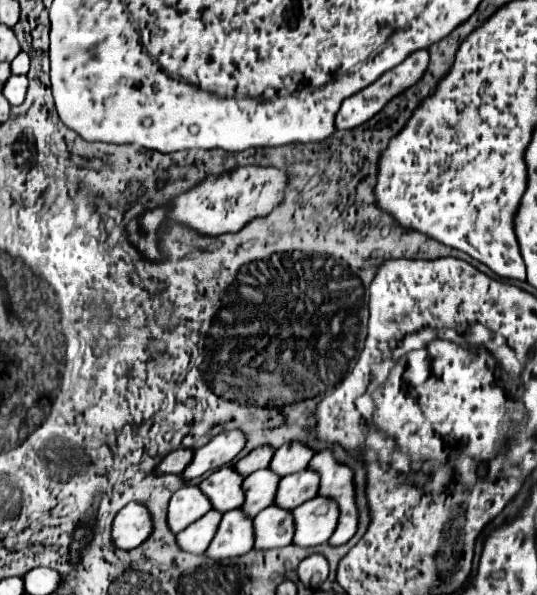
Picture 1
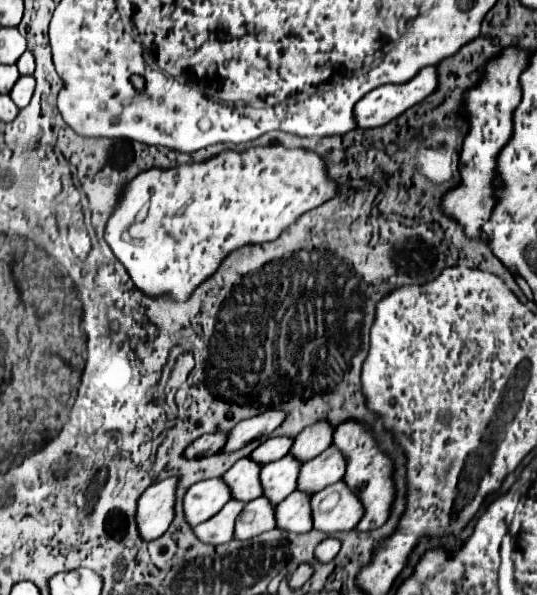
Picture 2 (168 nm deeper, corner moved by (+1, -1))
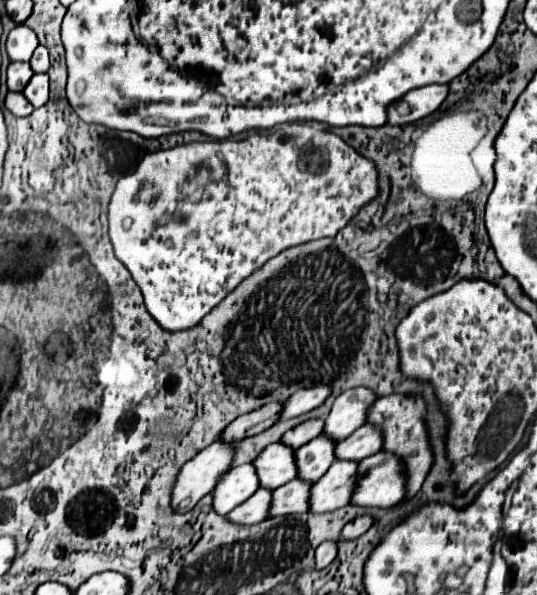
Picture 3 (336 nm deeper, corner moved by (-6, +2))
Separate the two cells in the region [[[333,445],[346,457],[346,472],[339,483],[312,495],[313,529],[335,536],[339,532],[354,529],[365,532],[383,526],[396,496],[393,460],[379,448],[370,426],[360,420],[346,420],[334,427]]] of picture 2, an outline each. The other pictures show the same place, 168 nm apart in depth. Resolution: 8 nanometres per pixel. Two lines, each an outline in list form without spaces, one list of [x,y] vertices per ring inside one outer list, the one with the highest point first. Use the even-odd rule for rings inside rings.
[[[346,420],[334,427],[333,445],[342,450],[342,455],[346,457],[346,472],[342,479],[357,493],[364,507],[365,514],[358,521],[356,530],[365,532],[383,526],[390,517],[396,496],[393,460],[379,448],[370,426],[360,420]]]
[[[343,479],[312,495],[310,508],[313,529],[334,536],[356,529],[365,514],[357,493]]]

